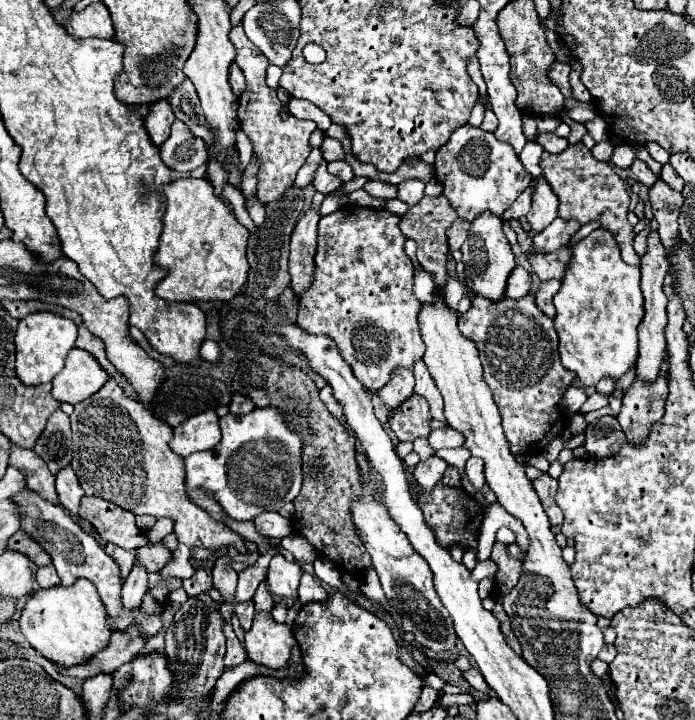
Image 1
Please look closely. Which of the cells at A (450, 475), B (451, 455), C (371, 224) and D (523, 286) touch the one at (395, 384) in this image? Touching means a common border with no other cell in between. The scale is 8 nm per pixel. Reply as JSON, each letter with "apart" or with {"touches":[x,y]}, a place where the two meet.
{"A":"apart","B":"apart","C":{"touches":[393,372]},"D":"apart"}

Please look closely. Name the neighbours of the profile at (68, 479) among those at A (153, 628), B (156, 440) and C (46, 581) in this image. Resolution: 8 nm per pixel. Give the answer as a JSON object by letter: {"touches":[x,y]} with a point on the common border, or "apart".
{"A":{"touches":[67,512]},"B":{"touches":[77,479]},"C":"apart"}

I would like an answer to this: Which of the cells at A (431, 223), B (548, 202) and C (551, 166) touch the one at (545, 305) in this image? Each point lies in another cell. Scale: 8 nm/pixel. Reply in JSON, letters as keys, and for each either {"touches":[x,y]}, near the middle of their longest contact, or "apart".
{"A":"apart","B":"apart","C":"apart"}

